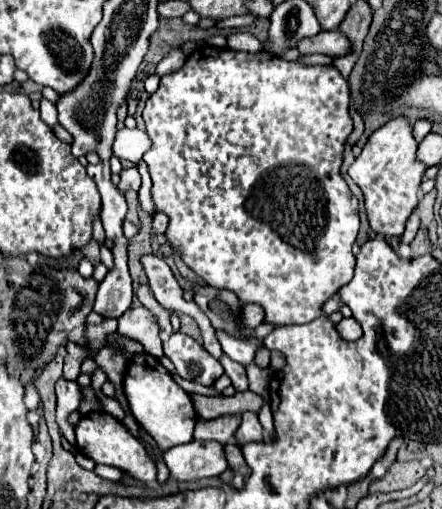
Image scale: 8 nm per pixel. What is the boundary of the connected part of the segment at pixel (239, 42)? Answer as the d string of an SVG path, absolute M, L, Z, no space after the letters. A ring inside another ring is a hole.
M234 32L234 34L228 34L226 40L228 40L228 48L232 50L244 50L250 53L262 50L262 42L256 40L256 36L250 32Z

